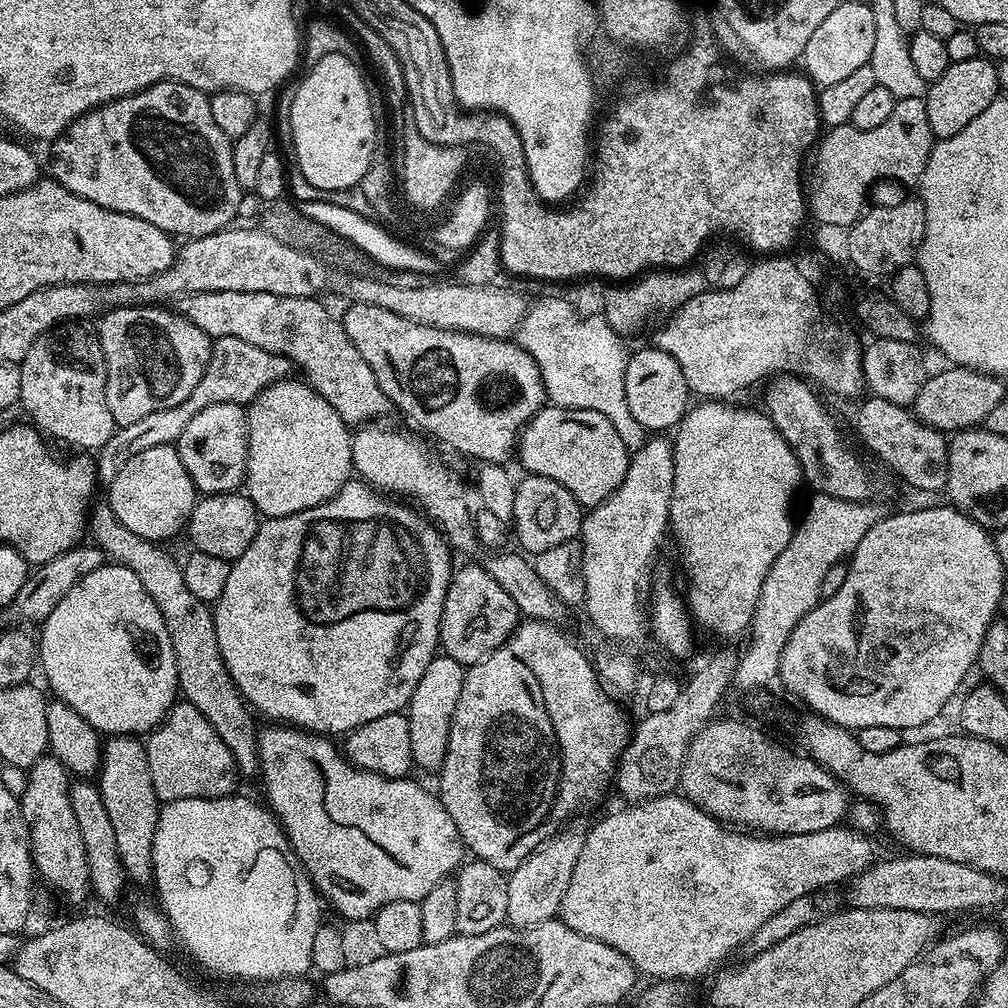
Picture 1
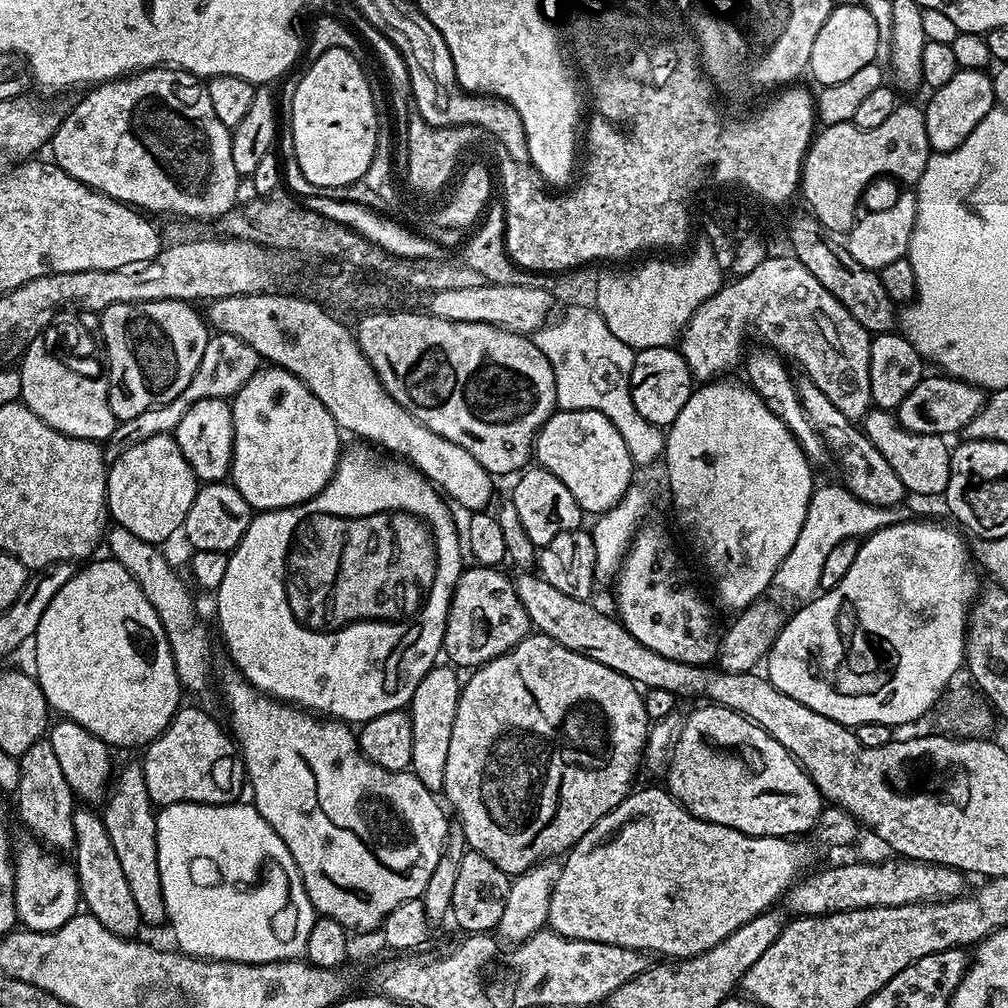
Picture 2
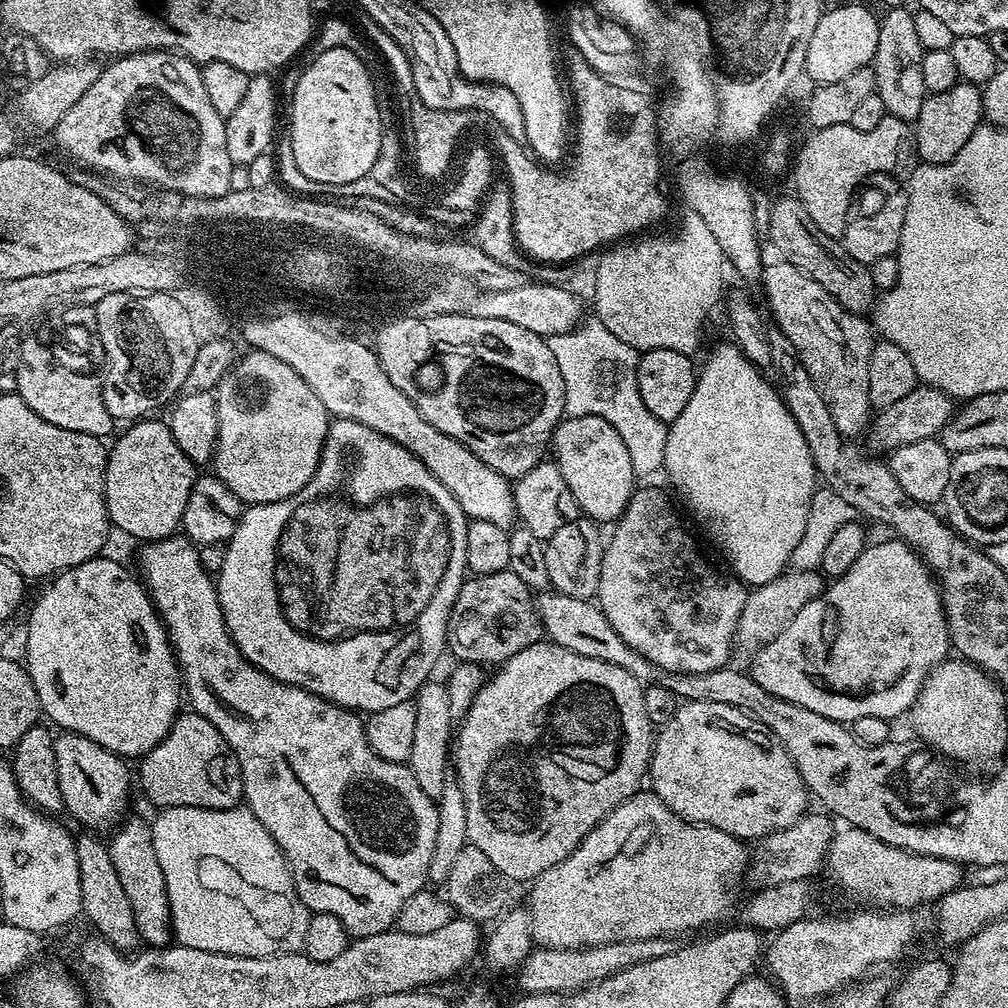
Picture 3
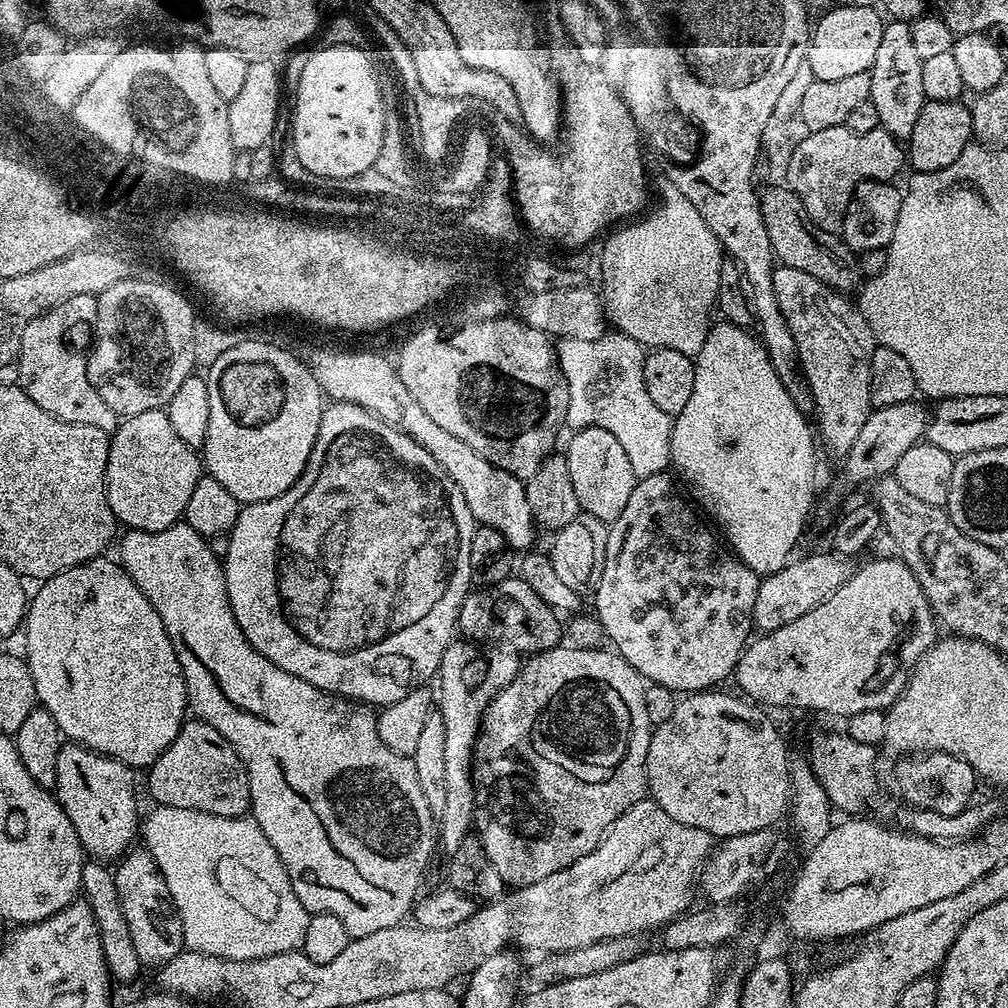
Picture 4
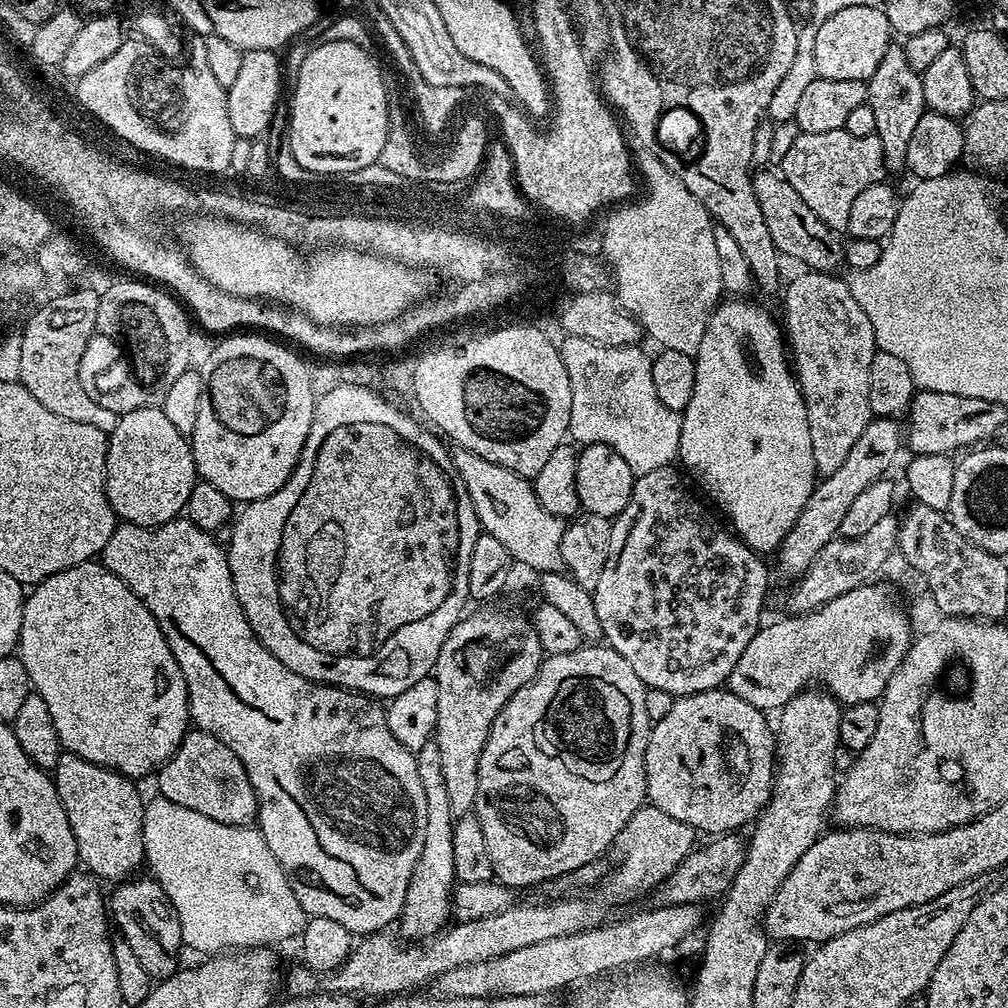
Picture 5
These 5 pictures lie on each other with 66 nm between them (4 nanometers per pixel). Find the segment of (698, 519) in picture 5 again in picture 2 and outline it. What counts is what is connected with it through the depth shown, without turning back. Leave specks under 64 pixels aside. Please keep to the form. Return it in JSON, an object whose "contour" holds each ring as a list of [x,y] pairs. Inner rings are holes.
{"contour":[[[645,522],[636,530],[636,537],[628,546],[628,553],[624,561],[620,563],[618,579],[620,585],[616,588],[616,609],[618,617],[624,629],[642,646],[650,646],[654,654],[662,654],[662,658],[674,658],[674,662],[686,662],[687,664],[711,665],[715,661],[716,653],[720,650],[721,633],[716,632],[716,616],[708,605],[708,600],[700,596],[696,588],[688,584],[676,584],[676,576],[672,571],[680,564],[680,552],[672,545],[672,536],[660,524]]]}

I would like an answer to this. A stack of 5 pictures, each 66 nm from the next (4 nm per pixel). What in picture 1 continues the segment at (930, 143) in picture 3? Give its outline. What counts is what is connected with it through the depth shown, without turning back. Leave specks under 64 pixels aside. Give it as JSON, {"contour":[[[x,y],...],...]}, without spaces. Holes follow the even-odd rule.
{"contour":[[[978,54],[974,58],[966,58],[966,62],[949,63],[946,74],[929,83],[924,100],[933,137],[936,140],[945,140],[958,134],[962,126],[974,122],[974,118],[978,118],[978,114],[982,114],[982,110],[986,110],[990,102],[997,100],[1001,92],[998,67],[988,57]]]}

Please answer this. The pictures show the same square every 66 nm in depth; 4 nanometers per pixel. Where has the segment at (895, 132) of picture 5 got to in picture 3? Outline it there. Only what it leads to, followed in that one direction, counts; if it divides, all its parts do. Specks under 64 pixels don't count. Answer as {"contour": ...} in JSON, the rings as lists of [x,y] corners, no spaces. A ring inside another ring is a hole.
{"contour":[[[907,7],[887,9],[880,20],[878,50],[872,67],[875,70],[876,90],[885,103],[889,115],[899,120],[915,121],[921,112],[922,102],[928,93],[922,75],[922,58],[925,51],[915,29],[915,15]]]}

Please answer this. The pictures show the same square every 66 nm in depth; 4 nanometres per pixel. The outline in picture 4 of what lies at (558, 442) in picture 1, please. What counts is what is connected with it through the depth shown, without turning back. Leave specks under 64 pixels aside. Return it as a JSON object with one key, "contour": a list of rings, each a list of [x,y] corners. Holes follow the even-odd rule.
{"contour":[[[582,428],[571,433],[566,455],[570,466],[570,482],[574,482],[574,494],[578,497],[580,511],[588,512],[594,518],[611,522],[622,514],[630,494],[634,494],[637,476],[622,450],[622,442],[614,438],[608,430],[601,428]]]}

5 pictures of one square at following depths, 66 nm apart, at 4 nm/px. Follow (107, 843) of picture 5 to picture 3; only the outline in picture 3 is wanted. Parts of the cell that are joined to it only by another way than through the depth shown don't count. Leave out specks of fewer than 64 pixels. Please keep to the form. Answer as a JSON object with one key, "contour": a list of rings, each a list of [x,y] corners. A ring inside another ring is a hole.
{"contour":[[[65,731],[56,736],[54,754],[58,758],[58,786],[62,789],[64,812],[81,820],[88,827],[85,829],[96,834],[108,834],[119,828],[129,811],[125,757],[98,746],[98,742],[90,742],[82,734]]]}

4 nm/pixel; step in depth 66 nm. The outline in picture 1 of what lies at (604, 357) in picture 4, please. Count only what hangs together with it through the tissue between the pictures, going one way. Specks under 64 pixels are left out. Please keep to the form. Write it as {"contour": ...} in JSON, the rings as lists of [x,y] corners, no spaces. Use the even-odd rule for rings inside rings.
{"contour":[[[545,295],[541,299],[529,307],[516,328],[514,340],[540,367],[545,397],[558,408],[598,410],[598,414],[606,414],[614,430],[618,430],[618,438],[622,438],[629,450],[641,448],[646,439],[646,429],[634,422],[634,414],[630,414],[630,406],[626,406],[626,366],[630,352],[624,349],[622,336],[609,326],[603,315],[583,316],[562,296]]]}

